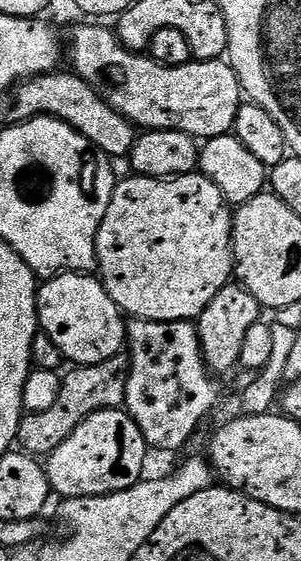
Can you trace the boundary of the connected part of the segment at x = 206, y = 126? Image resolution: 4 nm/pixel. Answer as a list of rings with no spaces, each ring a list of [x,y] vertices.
[[[85,21],[82,27],[77,27],[73,31],[73,36],[67,43],[67,55],[73,58],[72,70],[111,109],[118,111],[123,118],[141,129],[151,131],[182,131],[193,136],[198,141],[214,139],[220,135],[228,135],[232,132],[233,122],[239,113],[243,102],[243,92],[241,82],[237,80],[236,73],[229,66],[228,62],[221,59],[206,59],[204,61],[194,61],[187,65],[178,67],[168,67],[159,65],[154,59],[149,58],[148,54],[130,51],[128,47],[122,45],[118,39],[116,30],[105,27],[96,27],[96,22]]]

